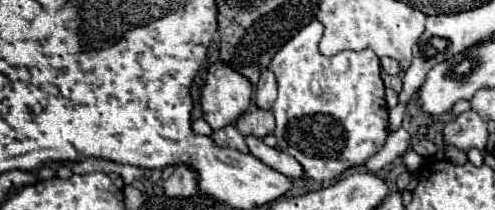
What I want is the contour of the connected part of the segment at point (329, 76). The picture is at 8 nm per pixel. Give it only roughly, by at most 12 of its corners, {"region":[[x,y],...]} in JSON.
{"region":[[372,51],[272,57],[278,149],[330,181],[386,141]]}

